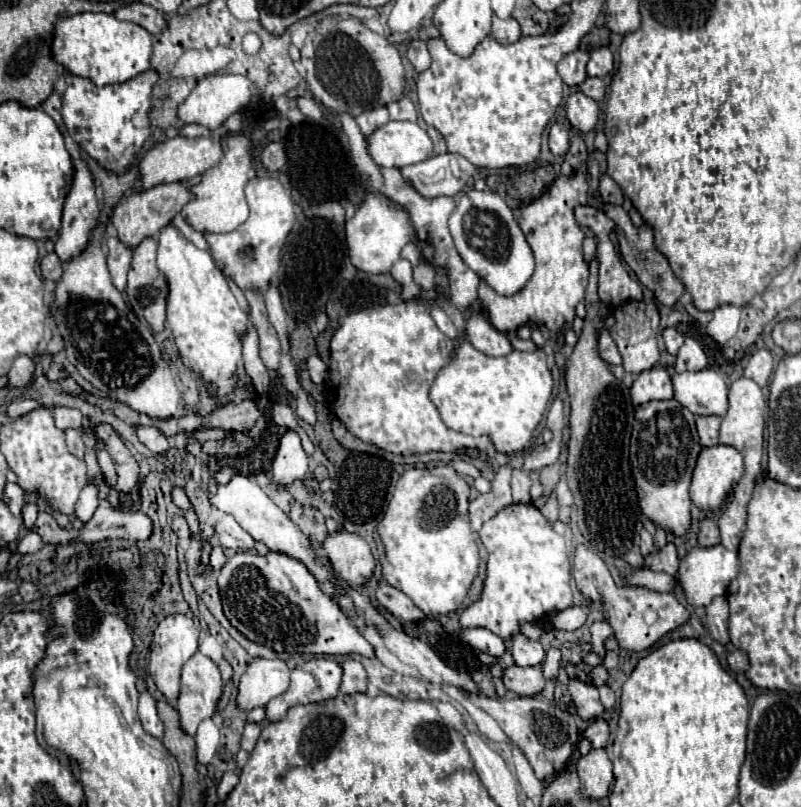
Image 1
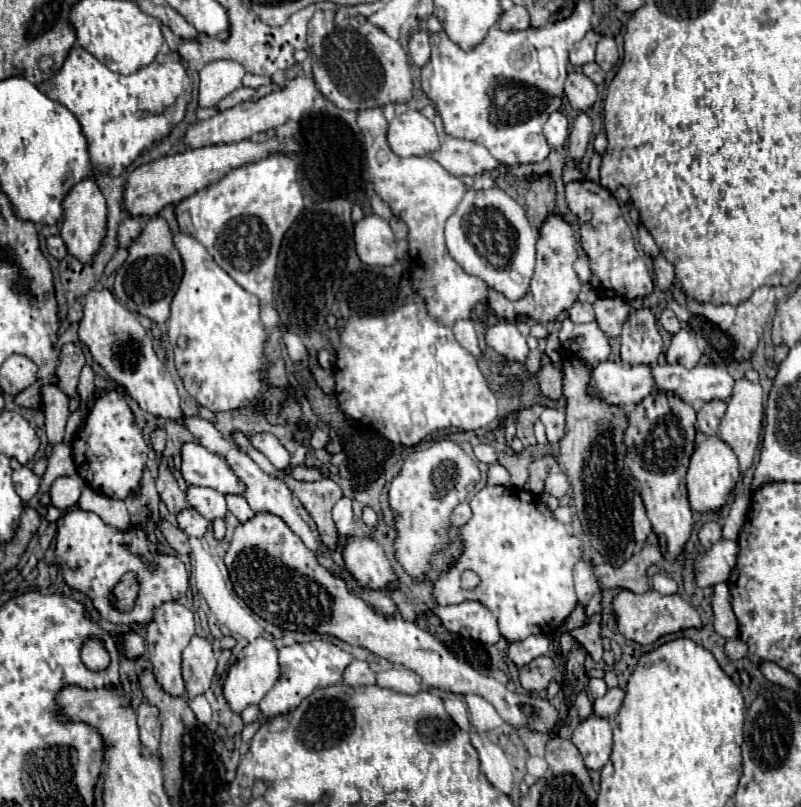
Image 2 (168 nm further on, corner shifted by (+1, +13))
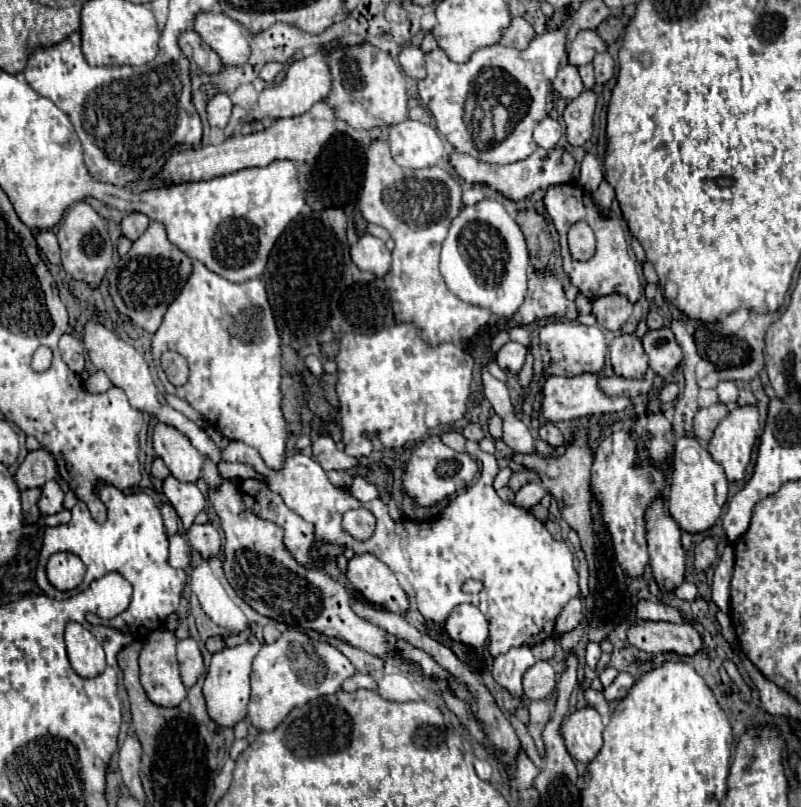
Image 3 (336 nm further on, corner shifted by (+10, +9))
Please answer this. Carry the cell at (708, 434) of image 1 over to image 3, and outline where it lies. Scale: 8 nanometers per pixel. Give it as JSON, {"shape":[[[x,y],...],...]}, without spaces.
{"shape":[[[723,403],[699,409],[695,413],[695,437],[701,441],[701,445],[709,443],[709,439],[713,437],[713,431],[725,419],[725,413],[729,413],[729,407]]]}

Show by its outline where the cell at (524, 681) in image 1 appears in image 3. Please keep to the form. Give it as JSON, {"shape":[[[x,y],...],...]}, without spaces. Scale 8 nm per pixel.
{"shape":[[[537,661],[523,675],[523,691],[531,701],[545,699],[555,689],[555,669],[547,661]]]}

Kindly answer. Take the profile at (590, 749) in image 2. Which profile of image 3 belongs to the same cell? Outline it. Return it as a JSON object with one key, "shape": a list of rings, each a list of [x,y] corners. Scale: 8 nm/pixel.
{"shape":[[[583,707],[571,713],[561,725],[561,735],[569,755],[583,765],[591,763],[603,745],[601,715],[593,707]]]}

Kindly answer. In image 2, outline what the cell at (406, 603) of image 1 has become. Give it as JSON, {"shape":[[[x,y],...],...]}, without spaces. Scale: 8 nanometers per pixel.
{"shape":[[[464,601],[460,605],[448,605],[448,607],[434,607],[436,617],[442,619],[442,625],[458,633],[462,637],[472,637],[476,641],[482,641],[486,645],[498,643],[502,637],[498,631],[496,617],[478,601]]]}

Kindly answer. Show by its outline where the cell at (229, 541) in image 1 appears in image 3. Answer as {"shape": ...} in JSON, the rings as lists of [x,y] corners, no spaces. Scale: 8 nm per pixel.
{"shape":[[[173,475],[163,481],[163,495],[177,509],[177,515],[187,531],[193,525],[193,519],[205,507],[205,495],[195,483],[181,483]]]}

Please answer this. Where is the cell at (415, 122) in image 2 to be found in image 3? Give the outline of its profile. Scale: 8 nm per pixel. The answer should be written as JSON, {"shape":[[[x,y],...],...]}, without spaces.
{"shape":[[[413,119],[389,127],[389,147],[393,159],[407,169],[433,167],[443,159],[439,133],[431,125]]]}

